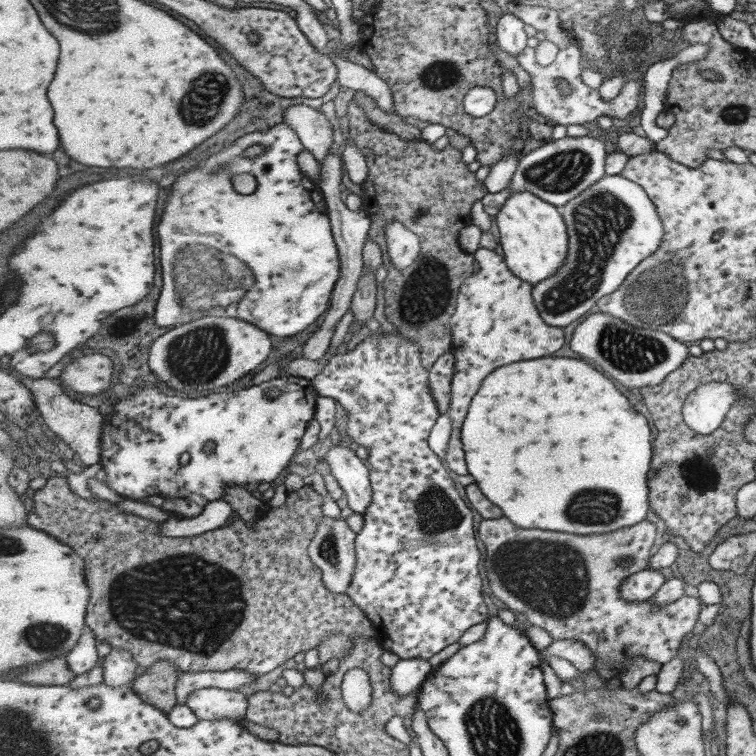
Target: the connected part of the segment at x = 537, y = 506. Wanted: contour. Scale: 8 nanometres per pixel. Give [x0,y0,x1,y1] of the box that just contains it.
[462,358,655,535]

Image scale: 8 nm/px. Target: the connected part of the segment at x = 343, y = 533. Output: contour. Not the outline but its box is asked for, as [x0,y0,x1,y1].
[310,514,358,593]

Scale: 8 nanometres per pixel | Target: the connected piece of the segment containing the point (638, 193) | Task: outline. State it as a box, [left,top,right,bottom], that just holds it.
[534,174,665,327]

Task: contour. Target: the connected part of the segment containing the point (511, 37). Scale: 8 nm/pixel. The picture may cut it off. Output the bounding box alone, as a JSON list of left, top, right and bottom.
[496,11,529,56]

